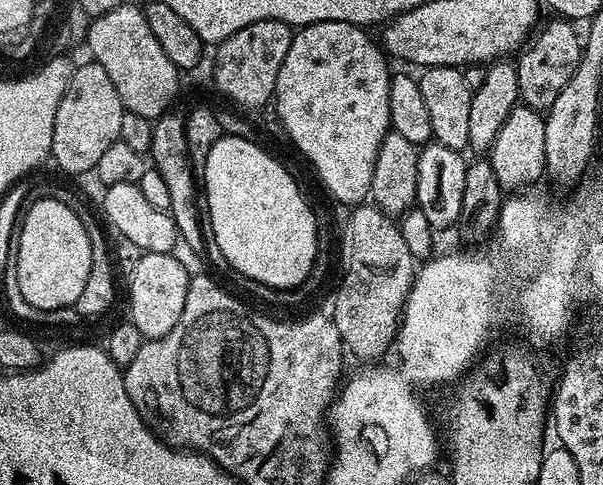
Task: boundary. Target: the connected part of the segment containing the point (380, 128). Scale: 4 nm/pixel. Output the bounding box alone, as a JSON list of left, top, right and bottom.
[272,20,392,206]

